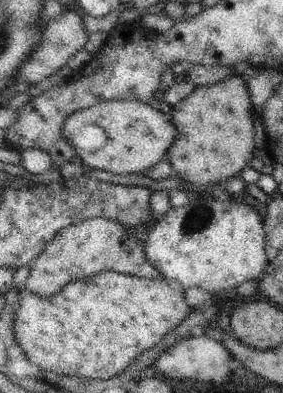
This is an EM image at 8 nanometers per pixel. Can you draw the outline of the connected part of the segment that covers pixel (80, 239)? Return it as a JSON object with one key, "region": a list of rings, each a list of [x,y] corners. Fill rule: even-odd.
{"region":[[[106,218],[87,219],[77,224],[69,225],[61,229],[50,241],[49,245],[40,252],[40,255],[31,263],[31,272],[27,280],[22,285],[25,294],[33,293],[38,295],[54,295],[60,291],[60,287],[64,287],[66,283],[78,279],[84,279],[88,275],[94,275],[98,271],[120,271],[120,273],[128,273],[128,275],[136,275],[136,277],[164,277],[158,271],[154,271],[155,267],[150,265],[149,258],[146,257],[143,242],[137,239],[136,234],[128,233],[128,228],[120,222],[107,220]]]}

